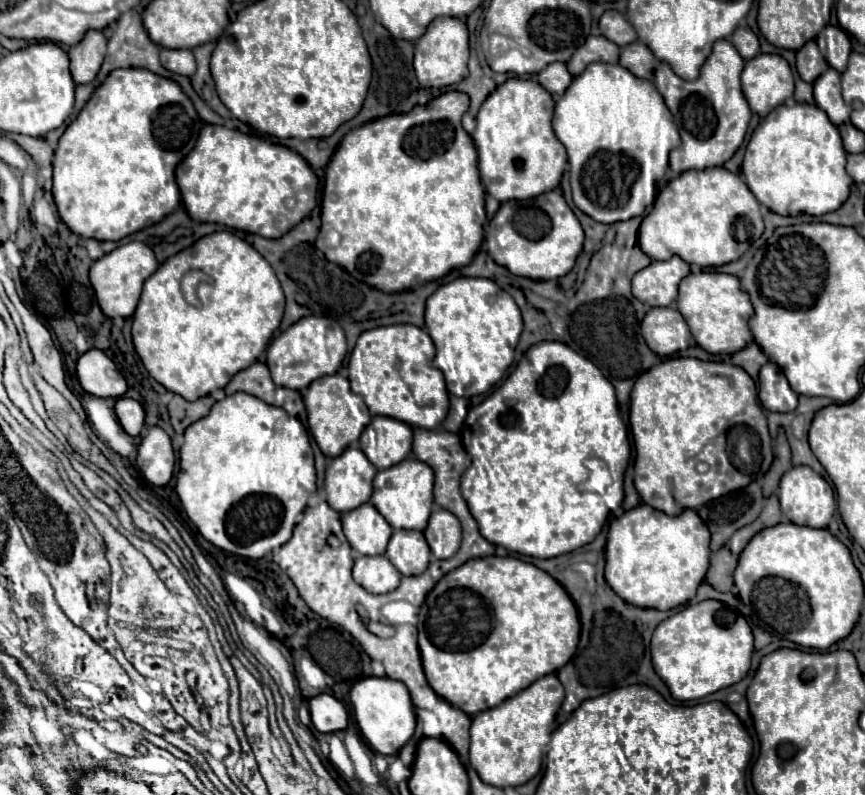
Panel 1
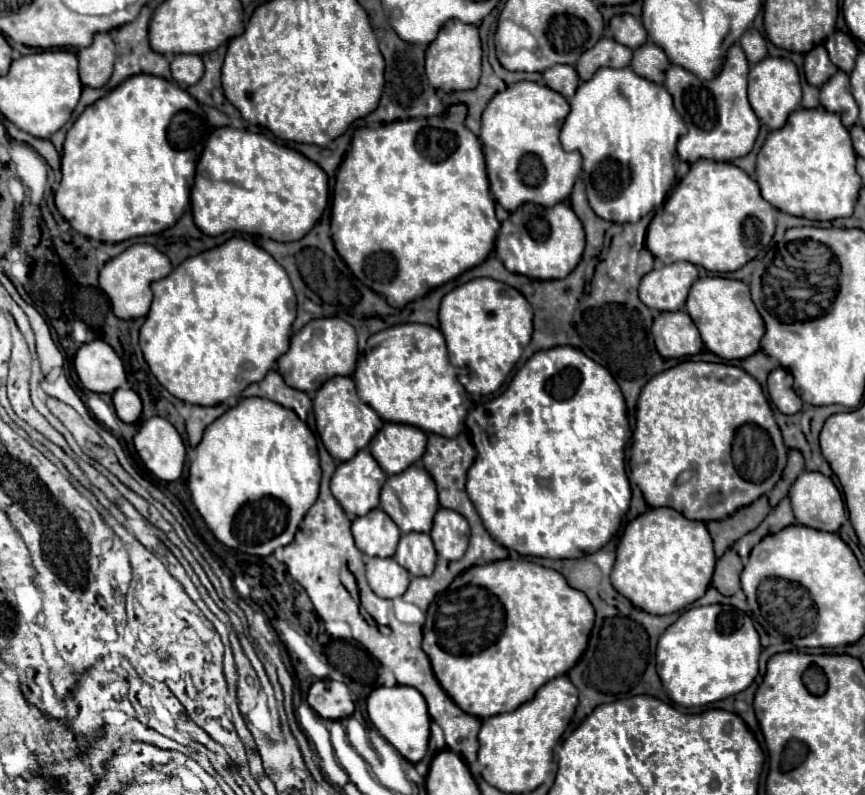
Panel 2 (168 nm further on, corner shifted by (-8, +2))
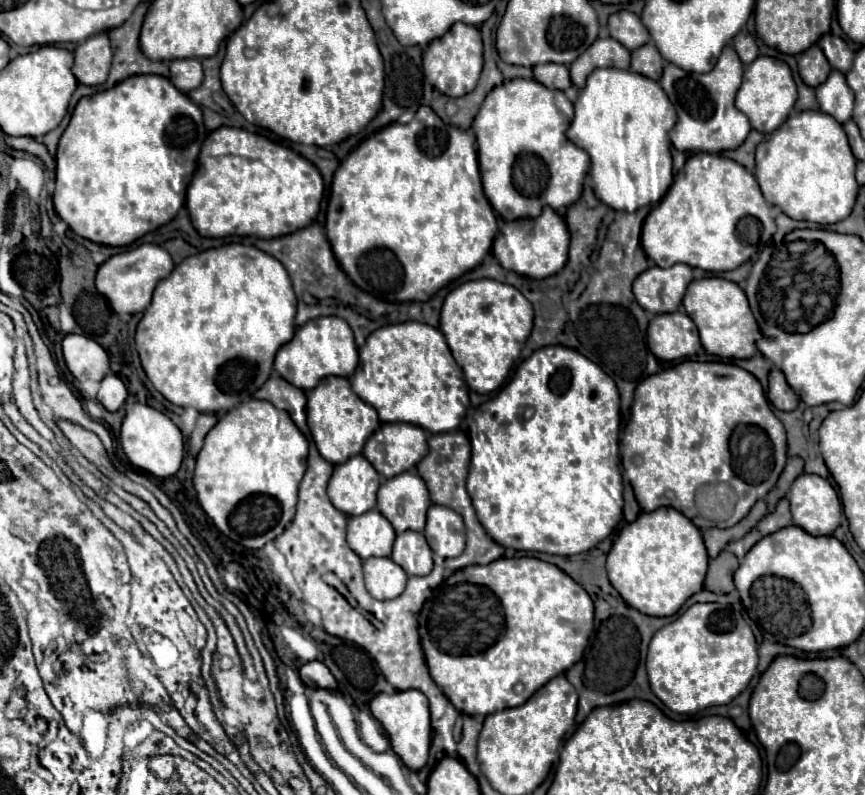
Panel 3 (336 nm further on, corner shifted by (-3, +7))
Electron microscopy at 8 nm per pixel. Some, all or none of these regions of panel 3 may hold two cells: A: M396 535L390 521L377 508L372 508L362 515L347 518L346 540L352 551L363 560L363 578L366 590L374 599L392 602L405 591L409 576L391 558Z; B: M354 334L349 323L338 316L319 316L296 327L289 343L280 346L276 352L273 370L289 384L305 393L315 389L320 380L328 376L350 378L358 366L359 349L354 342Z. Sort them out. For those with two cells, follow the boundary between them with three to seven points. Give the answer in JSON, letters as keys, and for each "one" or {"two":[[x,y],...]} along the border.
{"A":{"two":[[390,557],[370,556],[363,560]]},"B":"one"}

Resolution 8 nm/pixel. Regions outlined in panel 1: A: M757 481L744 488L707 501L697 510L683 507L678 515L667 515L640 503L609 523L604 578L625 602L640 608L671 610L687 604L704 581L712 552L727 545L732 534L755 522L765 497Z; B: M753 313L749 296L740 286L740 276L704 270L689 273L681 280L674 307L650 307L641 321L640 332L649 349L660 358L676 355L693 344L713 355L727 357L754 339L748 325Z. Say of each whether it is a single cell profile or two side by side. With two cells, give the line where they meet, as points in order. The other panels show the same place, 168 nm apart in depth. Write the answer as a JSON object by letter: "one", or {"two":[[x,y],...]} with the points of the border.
{"A":{"two":[[696,510],[696,513],[709,530],[709,548],[712,551]]},"B":{"two":[[675,306],[683,317],[694,343]]}}

